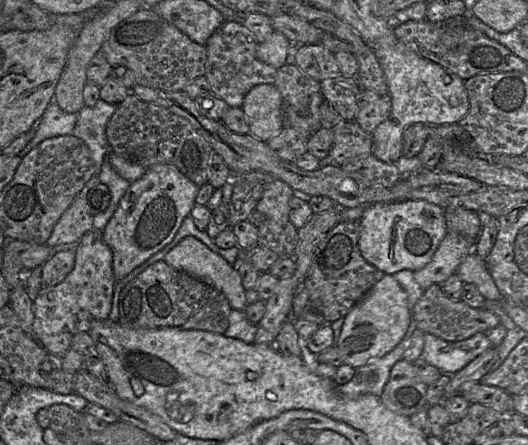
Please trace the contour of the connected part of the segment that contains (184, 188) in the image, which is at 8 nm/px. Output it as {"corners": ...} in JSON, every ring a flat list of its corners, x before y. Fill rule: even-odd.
{"corners":[[156,164,145,174,130,183,101,237,112,250,113,274,117,280,124,278,134,268,169,244,175,237,185,217,190,215,199,188,174,165]]}

